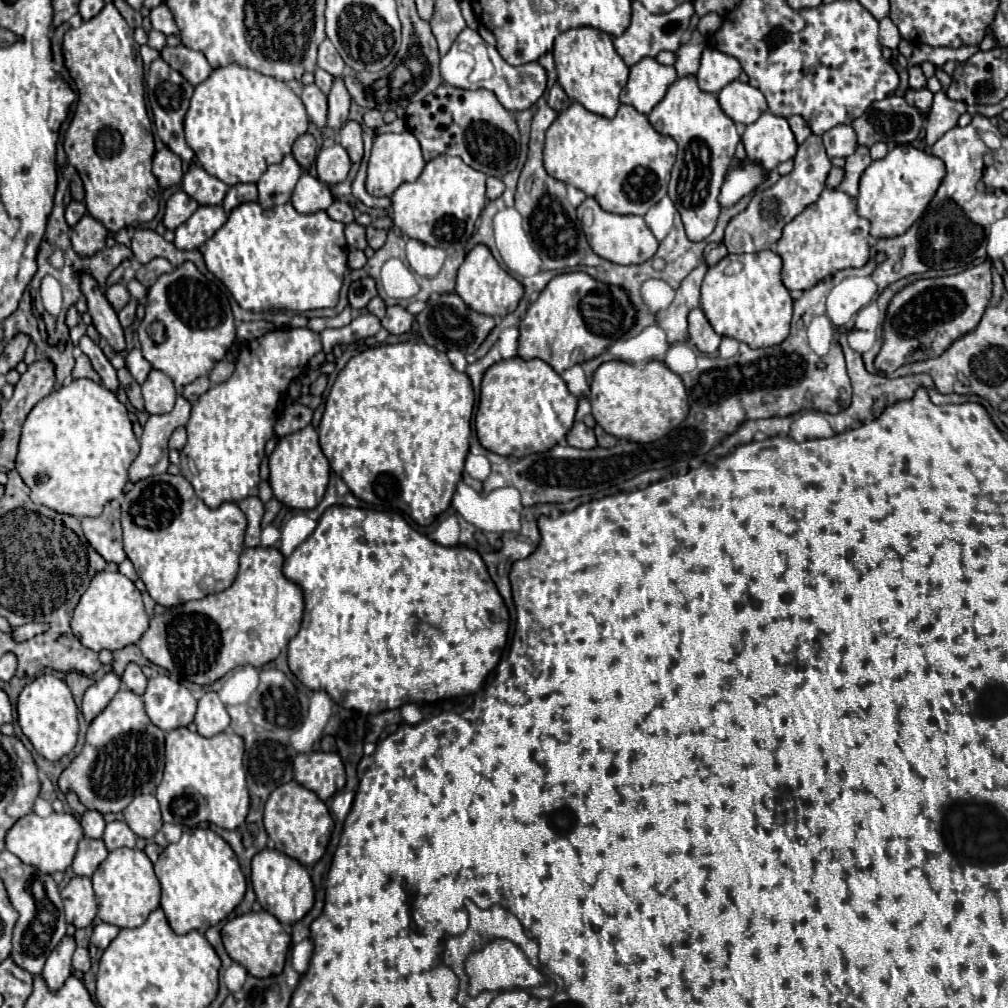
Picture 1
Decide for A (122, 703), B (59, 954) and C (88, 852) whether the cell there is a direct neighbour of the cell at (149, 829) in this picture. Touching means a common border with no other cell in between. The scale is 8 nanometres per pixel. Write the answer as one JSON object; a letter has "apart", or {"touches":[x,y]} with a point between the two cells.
{"A":{"touches":[136,796]},"B":"apart","C":"apart"}

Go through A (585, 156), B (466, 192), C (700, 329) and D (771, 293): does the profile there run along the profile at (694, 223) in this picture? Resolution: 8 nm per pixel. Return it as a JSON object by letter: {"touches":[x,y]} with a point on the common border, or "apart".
{"A":{"touches":[676,149]},"B":"apart","C":"apart","D":"apart"}

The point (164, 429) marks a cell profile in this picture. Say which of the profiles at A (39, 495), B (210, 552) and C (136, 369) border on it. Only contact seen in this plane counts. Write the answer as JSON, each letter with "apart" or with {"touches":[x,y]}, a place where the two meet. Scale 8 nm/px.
{"A":{"touches":[133,461]},"B":{"touches":[149,476]},"C":"apart"}

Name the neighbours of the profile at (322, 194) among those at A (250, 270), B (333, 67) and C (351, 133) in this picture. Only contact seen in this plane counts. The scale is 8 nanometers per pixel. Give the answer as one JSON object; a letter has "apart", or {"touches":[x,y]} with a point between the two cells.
{"A":{"touches":[302,212]},"B":"apart","C":"apart"}

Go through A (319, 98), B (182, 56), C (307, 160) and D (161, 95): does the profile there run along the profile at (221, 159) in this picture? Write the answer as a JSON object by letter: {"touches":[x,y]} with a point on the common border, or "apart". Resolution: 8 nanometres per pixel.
{"A":{"touches":[304,105]},"B":{"touches":[205,79]},"C":{"touches":[296,140]},"D":{"touches":[184,130]}}

